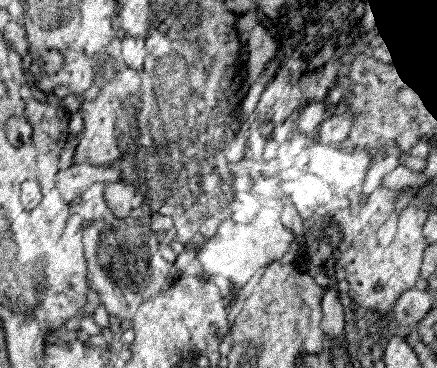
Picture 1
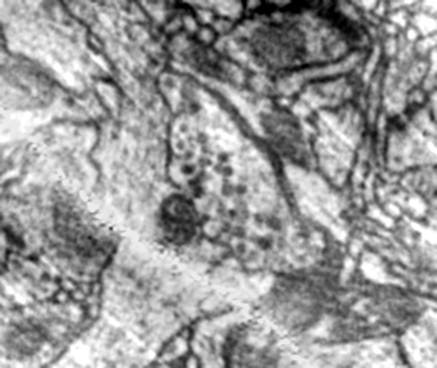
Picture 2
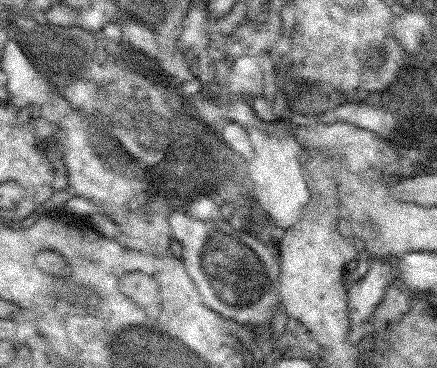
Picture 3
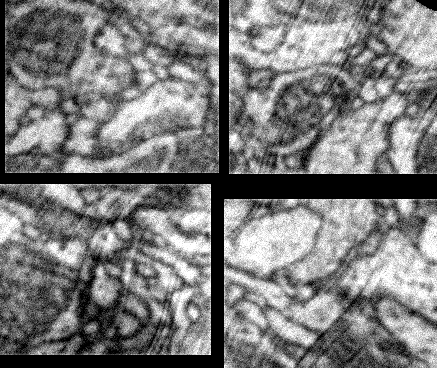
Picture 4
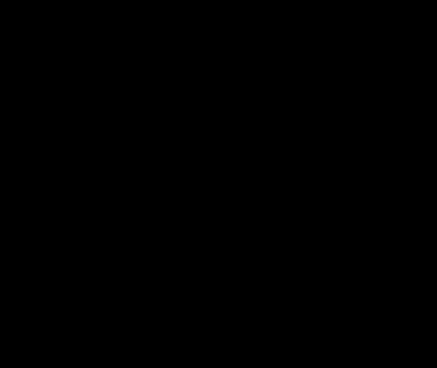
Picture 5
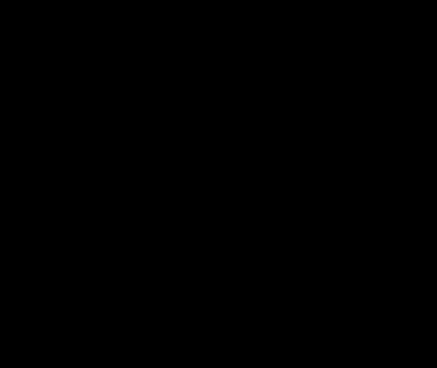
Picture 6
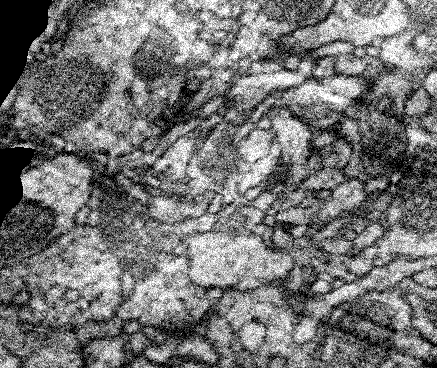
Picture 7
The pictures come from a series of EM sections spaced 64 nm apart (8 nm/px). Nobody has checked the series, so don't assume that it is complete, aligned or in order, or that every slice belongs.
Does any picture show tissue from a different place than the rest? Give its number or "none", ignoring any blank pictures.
2

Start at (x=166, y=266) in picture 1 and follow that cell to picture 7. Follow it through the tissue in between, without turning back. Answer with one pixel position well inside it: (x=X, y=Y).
(x=193, y=197)

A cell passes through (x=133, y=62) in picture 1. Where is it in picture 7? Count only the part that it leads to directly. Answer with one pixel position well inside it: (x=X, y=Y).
(x=351, y=64)

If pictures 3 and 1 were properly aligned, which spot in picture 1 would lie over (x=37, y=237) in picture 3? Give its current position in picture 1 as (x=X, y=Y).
(x=35, y=112)

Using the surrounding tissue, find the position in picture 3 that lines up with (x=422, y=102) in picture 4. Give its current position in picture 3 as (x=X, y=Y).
(x=354, y=350)

